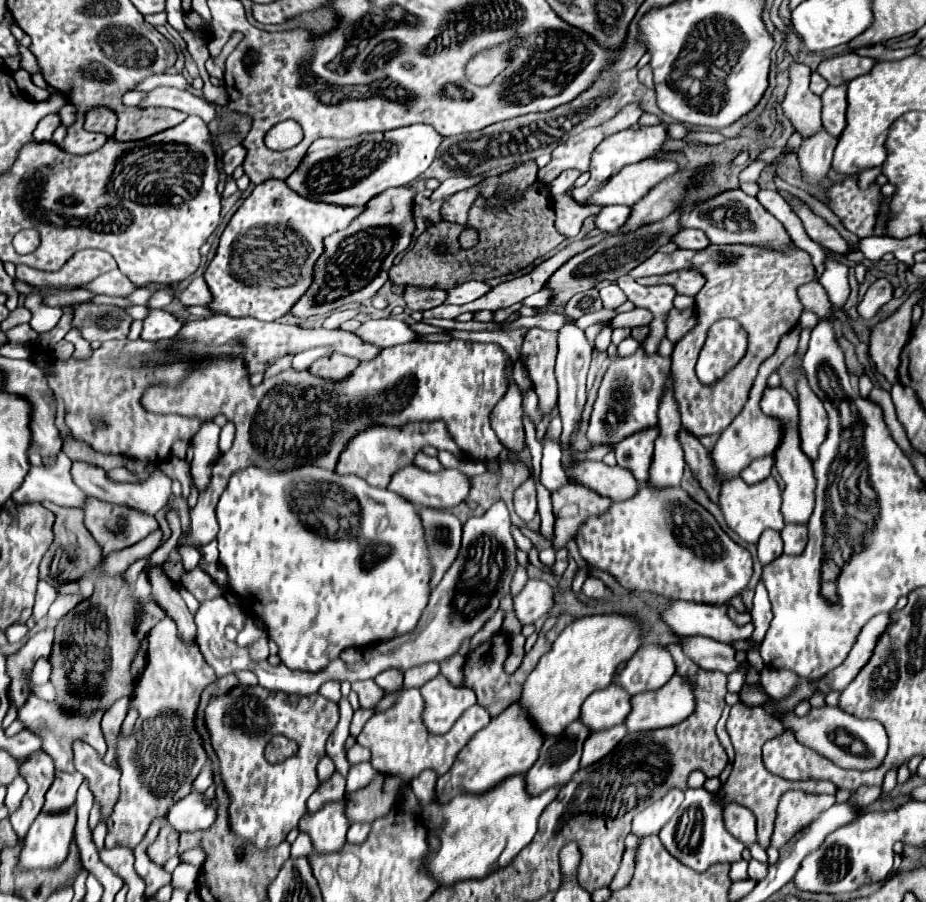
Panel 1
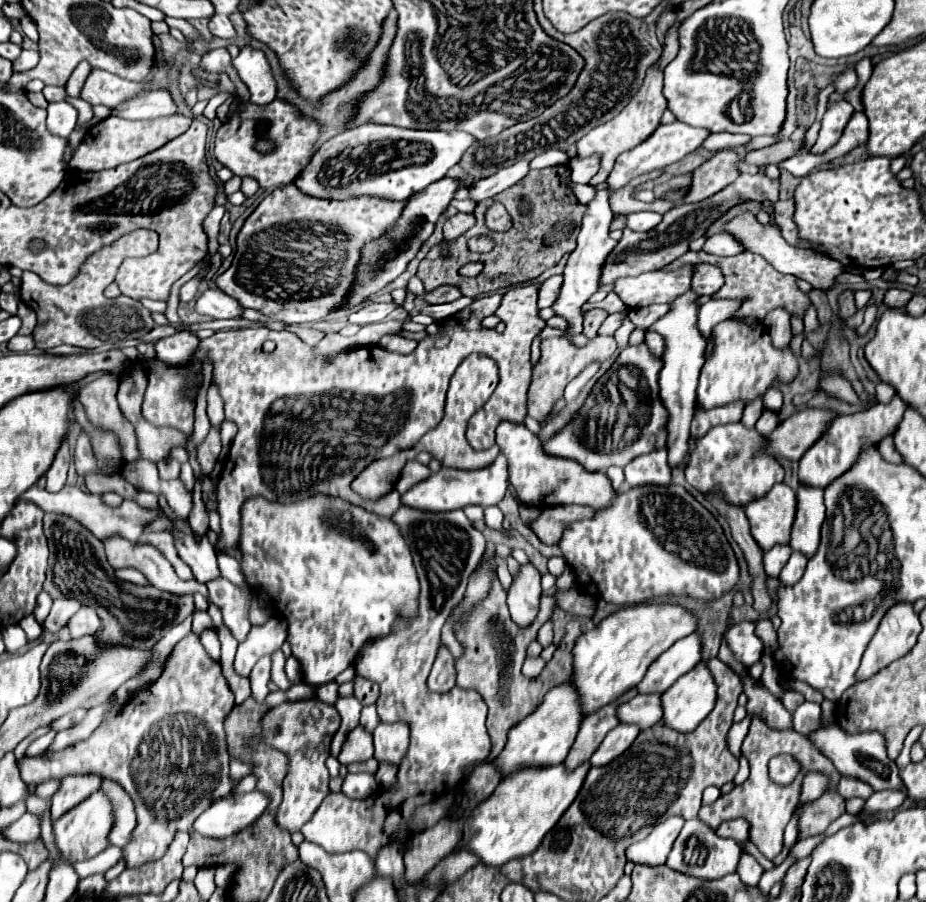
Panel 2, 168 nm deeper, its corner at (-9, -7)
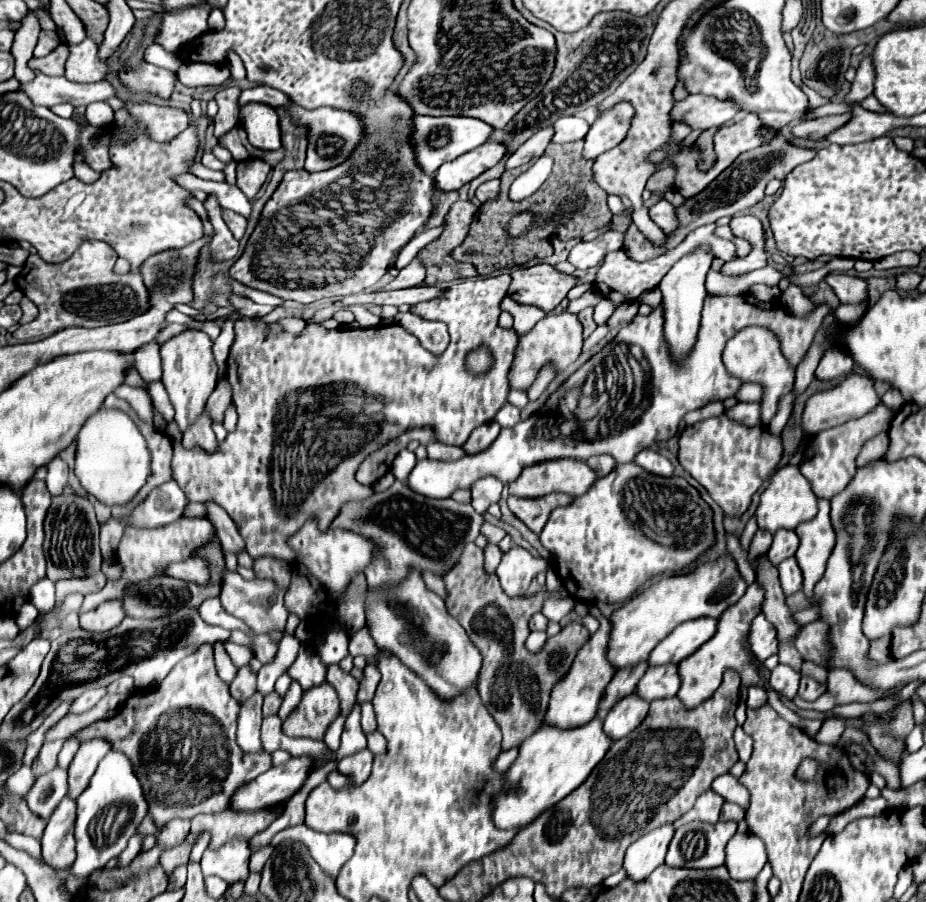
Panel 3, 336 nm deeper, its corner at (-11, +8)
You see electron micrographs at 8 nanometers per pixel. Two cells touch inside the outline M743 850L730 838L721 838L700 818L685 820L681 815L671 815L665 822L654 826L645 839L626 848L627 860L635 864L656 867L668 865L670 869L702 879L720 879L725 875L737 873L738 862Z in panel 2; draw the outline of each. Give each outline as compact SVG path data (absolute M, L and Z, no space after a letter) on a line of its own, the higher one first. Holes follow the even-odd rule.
M671 815L665 822L654 826L645 839L626 848L627 860L651 867L663 866L684 822L685 819L681 815Z
M693 817L685 820L684 826L668 855L666 865L674 871L679 871L692 877L702 879L720 879L725 875L737 873L738 862L743 850L740 845L730 838L721 838L714 829L711 829L700 818Z

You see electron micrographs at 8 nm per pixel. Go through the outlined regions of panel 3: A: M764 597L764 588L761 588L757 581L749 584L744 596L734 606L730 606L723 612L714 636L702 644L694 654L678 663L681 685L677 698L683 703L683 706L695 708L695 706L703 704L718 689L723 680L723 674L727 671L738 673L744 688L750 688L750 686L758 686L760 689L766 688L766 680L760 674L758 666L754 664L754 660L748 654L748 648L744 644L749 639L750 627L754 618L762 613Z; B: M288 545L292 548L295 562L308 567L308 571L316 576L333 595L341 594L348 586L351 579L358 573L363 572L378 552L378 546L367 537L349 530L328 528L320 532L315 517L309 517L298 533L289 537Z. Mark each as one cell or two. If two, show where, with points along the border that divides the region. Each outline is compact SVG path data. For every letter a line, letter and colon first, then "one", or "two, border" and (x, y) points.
A: one
B: one

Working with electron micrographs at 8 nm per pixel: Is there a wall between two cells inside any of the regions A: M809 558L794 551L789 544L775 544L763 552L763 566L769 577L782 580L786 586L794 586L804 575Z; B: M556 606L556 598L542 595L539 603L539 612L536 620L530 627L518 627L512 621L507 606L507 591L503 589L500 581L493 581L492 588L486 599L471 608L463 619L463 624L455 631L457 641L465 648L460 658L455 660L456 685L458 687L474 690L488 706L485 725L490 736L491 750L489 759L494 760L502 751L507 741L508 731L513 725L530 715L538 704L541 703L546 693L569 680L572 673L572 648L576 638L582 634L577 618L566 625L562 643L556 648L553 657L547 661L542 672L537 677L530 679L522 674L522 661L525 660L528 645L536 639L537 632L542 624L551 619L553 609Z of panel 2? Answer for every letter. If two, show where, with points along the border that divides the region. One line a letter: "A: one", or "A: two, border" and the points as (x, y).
A: two, border (793, 550), (781, 569), (778, 578)
B: one

